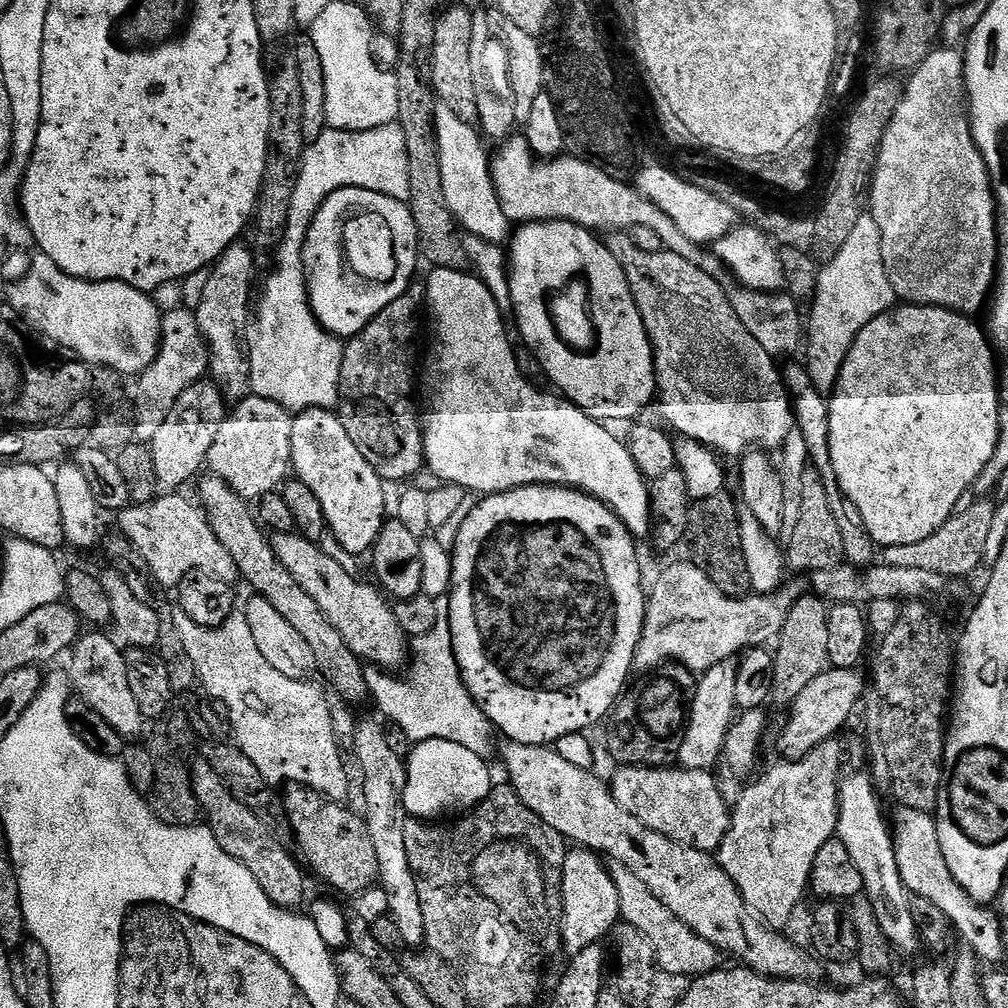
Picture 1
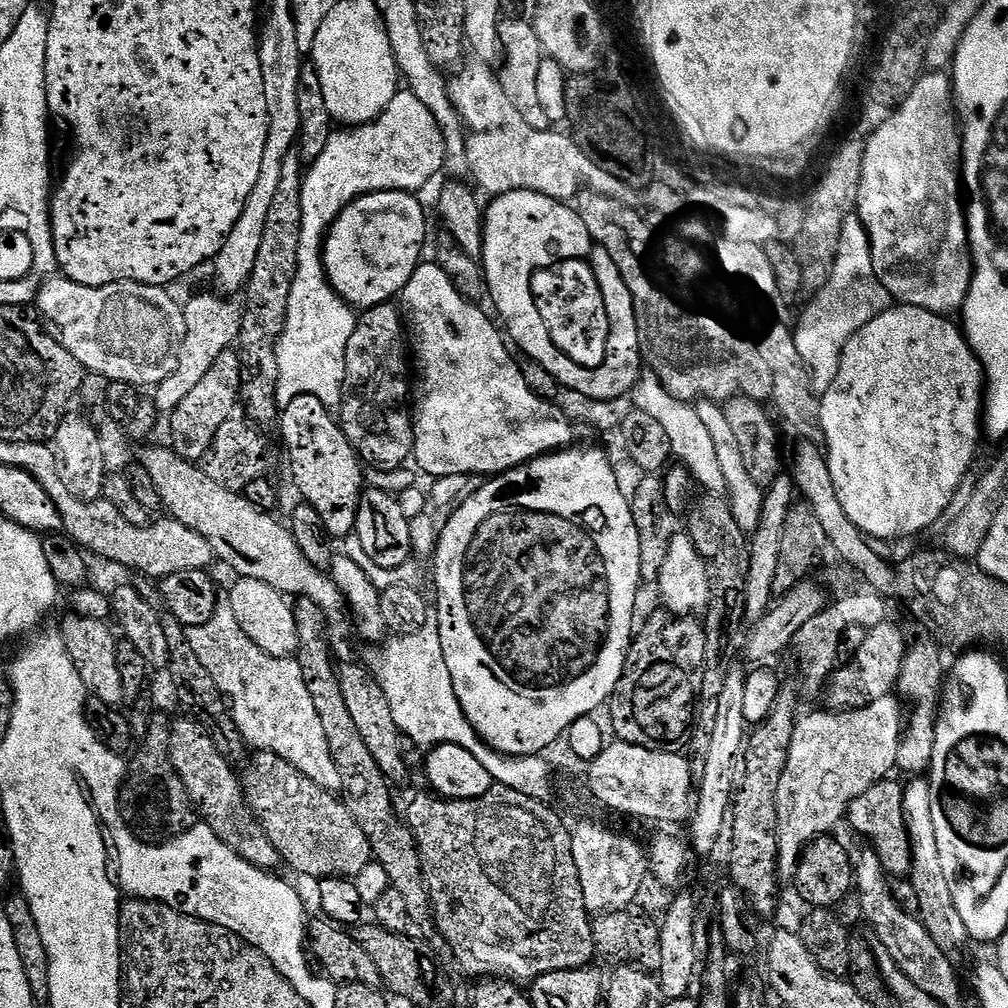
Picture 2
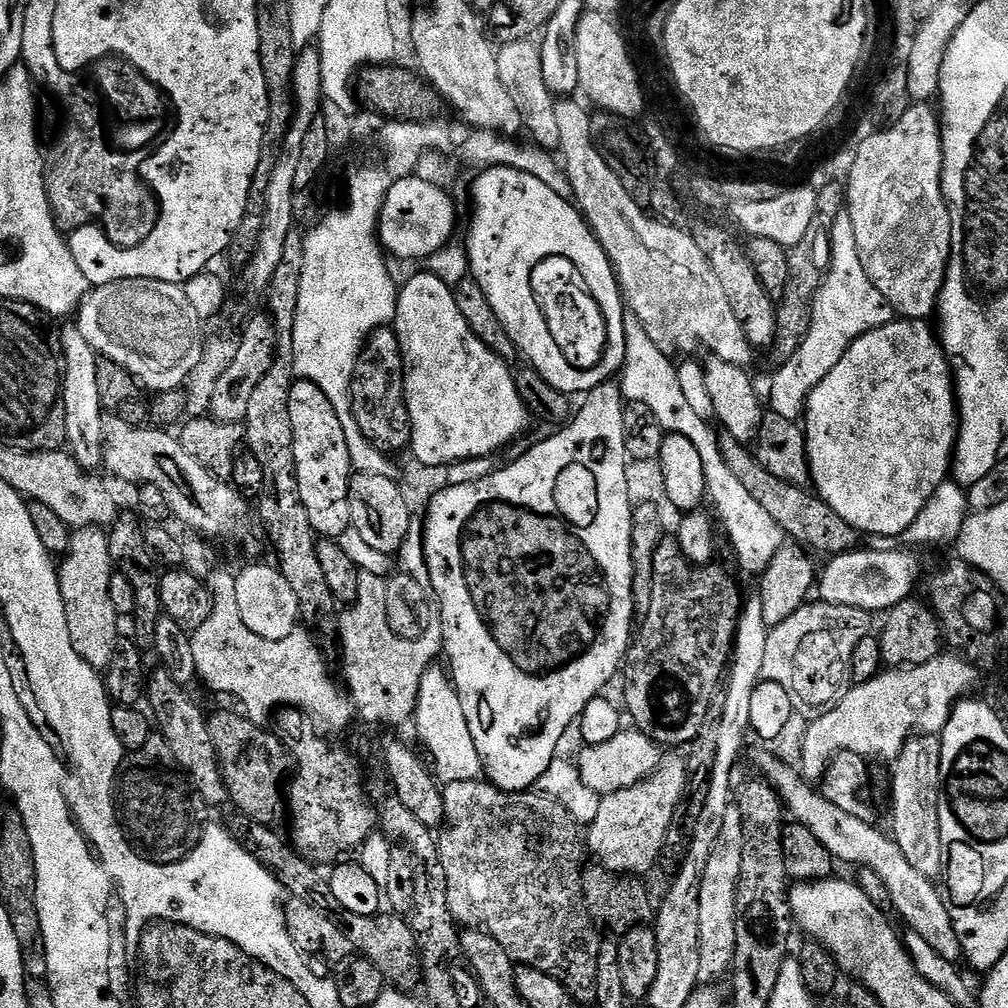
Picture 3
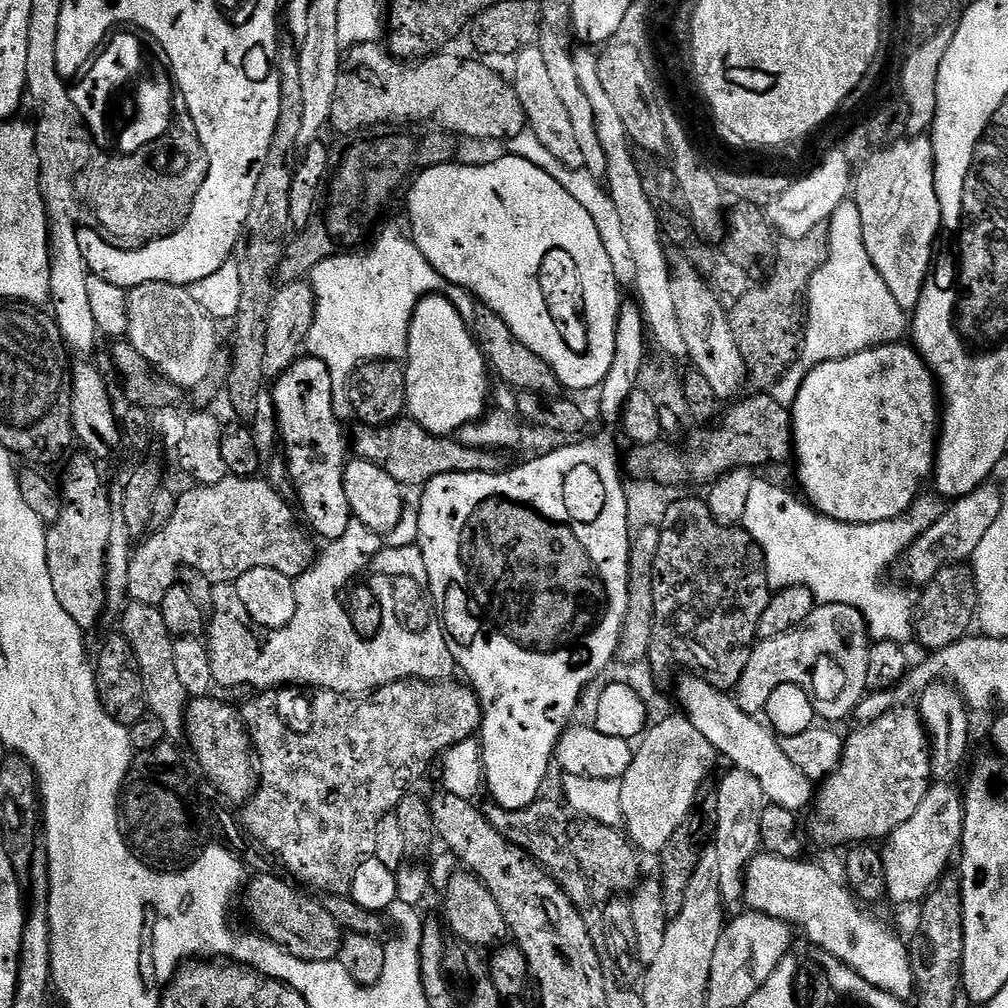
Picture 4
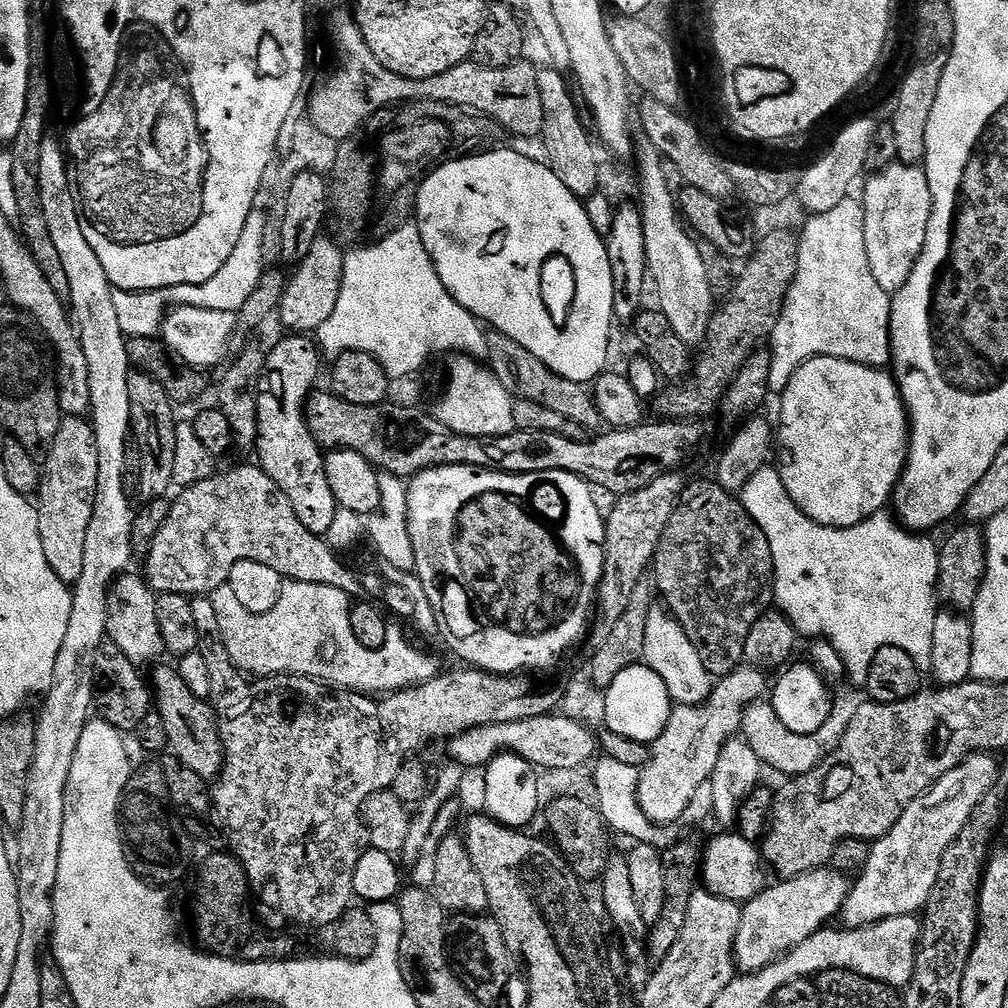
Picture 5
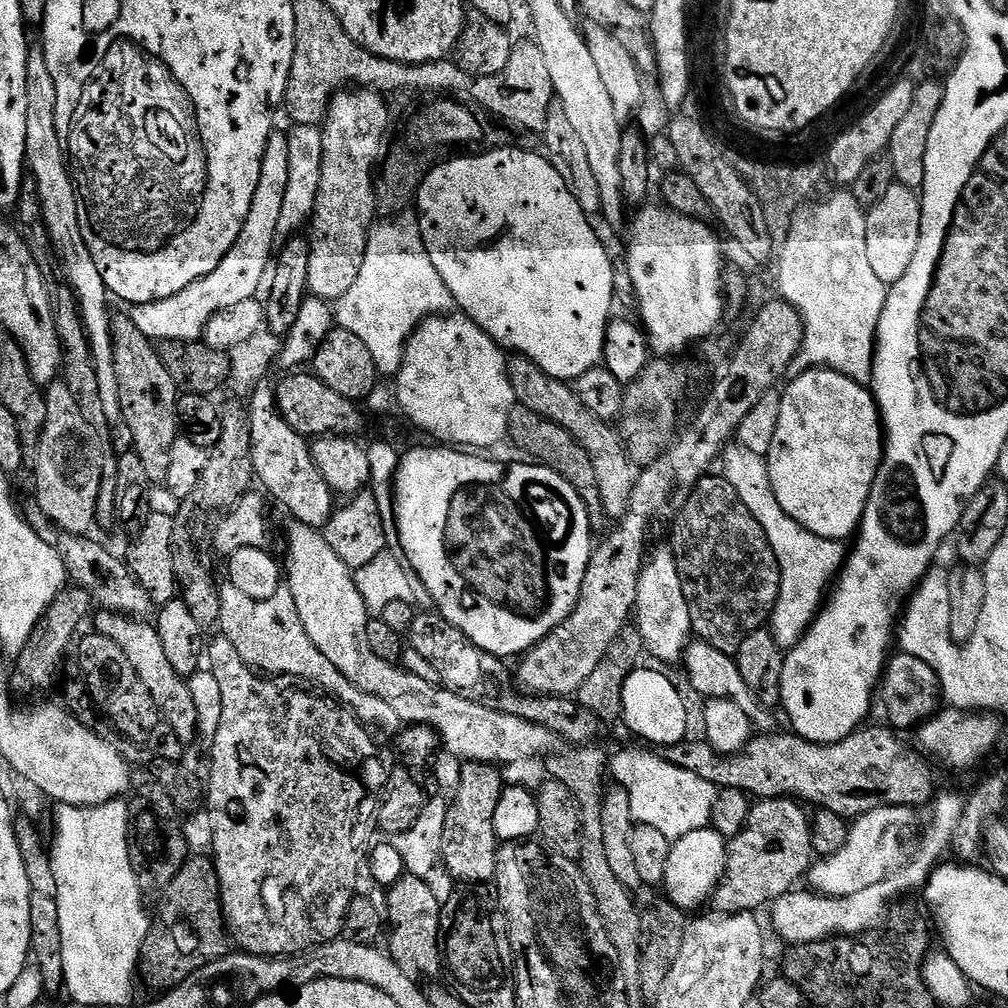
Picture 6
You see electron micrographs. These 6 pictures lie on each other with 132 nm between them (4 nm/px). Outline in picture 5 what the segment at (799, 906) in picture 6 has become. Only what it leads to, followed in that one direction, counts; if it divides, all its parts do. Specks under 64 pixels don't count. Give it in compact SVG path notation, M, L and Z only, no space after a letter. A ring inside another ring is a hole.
M975 752L973 756L967 756L954 770L947 772L909 808L904 809L902 818L898 818L896 825L871 845L869 860L863 871L855 877L848 895L844 897L843 923L850 928L861 928L863 924L873 924L886 918L911 916L925 908L934 890L934 882L938 882L938 866L942 866L942 854L946 854L946 846L950 846L950 842L954 842L954 838L962 834L970 814L974 814L978 802L982 802L984 795L998 783L999 778L997 757L987 752Z

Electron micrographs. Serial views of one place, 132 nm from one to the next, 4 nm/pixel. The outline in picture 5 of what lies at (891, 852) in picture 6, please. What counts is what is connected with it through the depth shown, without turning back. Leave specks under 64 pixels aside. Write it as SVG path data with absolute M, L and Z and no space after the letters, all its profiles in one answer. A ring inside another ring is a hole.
M832 866L780 880L773 888L772 885L765 887L763 892L740 909L741 921L738 922L733 944L735 967L741 973L757 972L798 946L798 942L806 942L810 934L835 921L832 919L843 913L844 897L849 891L849 877Z

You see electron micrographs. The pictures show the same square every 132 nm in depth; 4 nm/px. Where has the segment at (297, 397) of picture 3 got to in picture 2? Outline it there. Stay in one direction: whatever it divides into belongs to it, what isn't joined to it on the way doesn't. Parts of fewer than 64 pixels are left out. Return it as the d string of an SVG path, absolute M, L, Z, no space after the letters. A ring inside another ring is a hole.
M300 396L283 405L278 425L288 447L288 456L292 459L292 476L304 495L301 497L312 504L321 517L333 516L340 520L347 514L348 508L350 512L357 507L362 495L362 460L335 418L318 398Z

